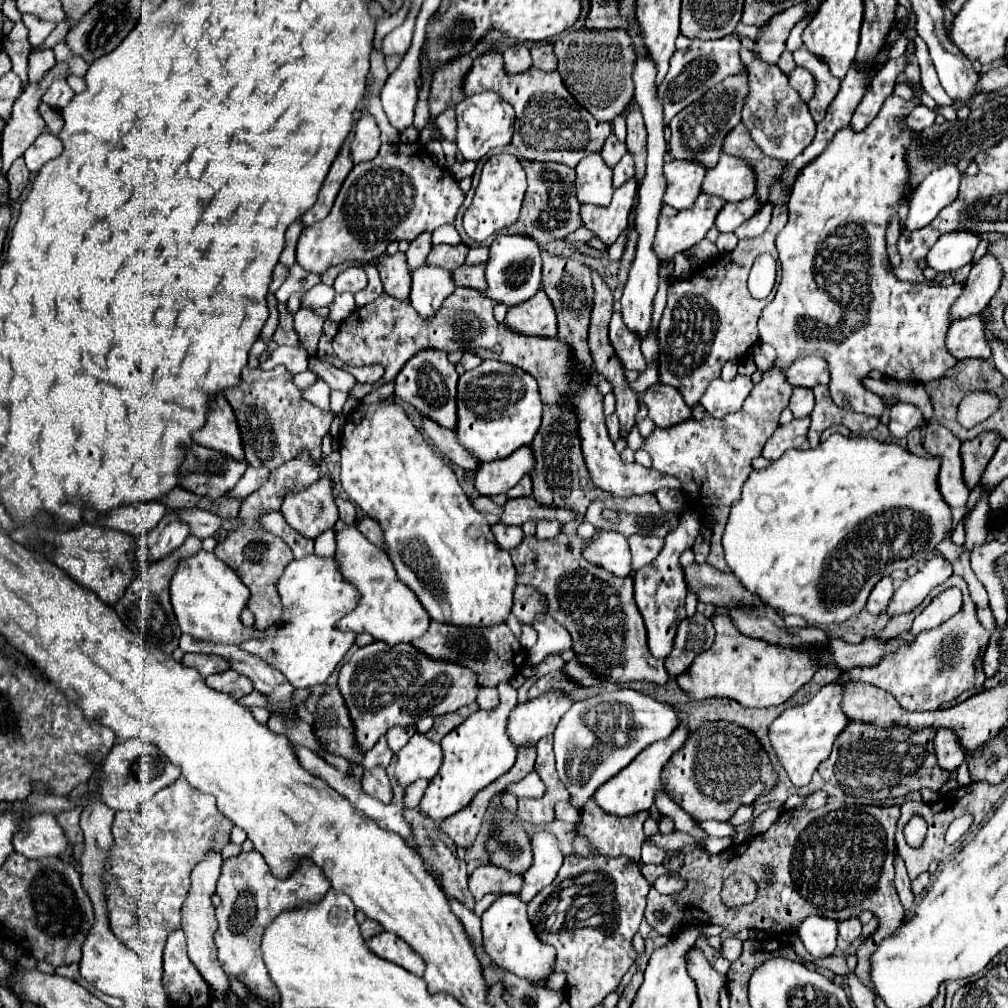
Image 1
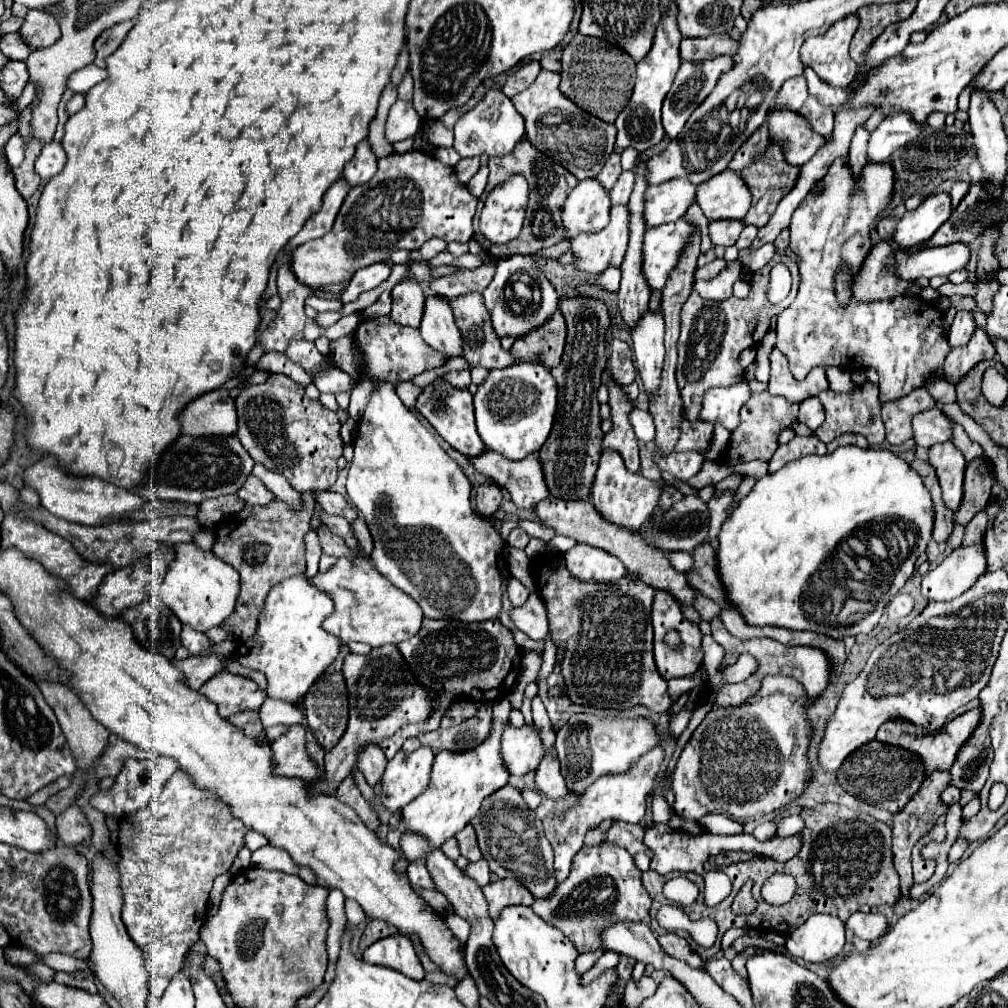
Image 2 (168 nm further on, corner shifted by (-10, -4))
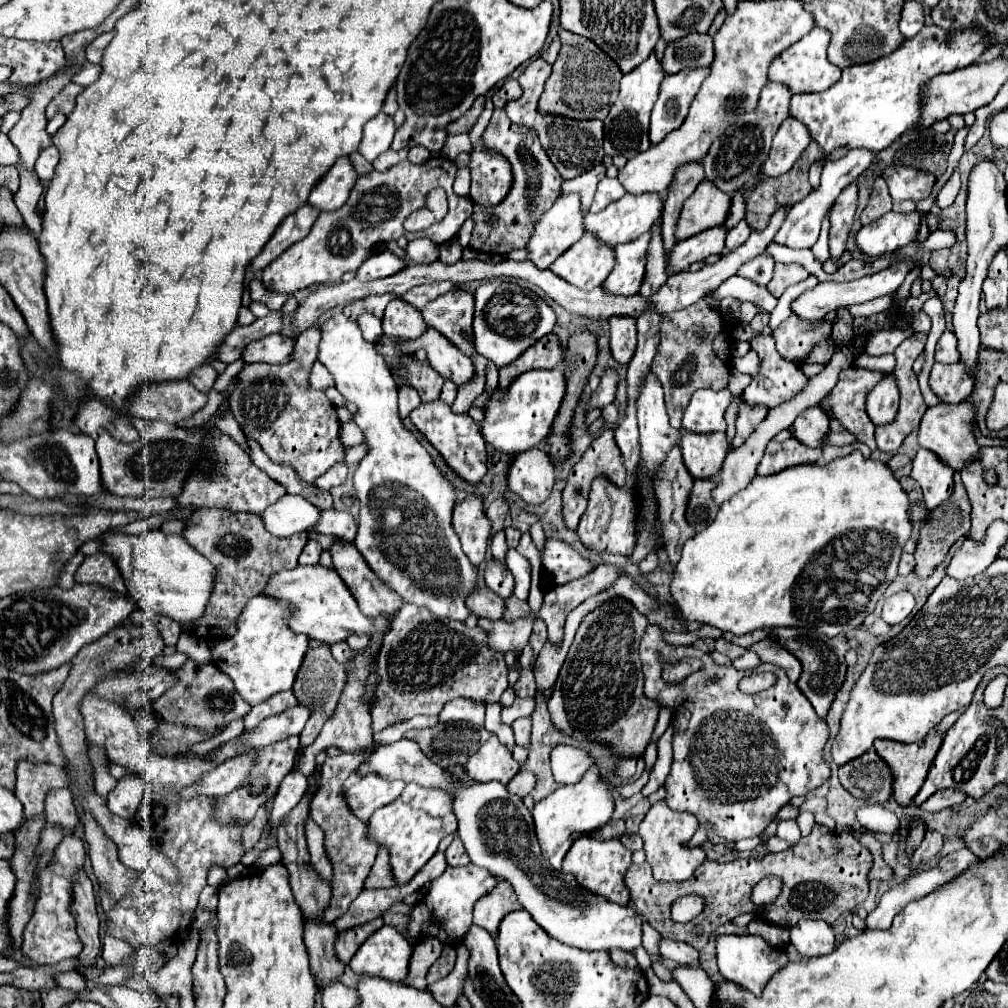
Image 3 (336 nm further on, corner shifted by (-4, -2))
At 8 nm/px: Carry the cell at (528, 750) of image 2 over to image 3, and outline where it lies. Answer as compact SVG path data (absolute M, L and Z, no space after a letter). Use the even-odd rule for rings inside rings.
M492 735L464 767L476 781L500 781L504 785L520 771L520 763L514 759L512 751L500 743L496 735Z

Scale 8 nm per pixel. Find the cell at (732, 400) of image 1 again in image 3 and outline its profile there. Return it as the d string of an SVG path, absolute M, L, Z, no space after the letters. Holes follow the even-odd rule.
M698 389L684 411L682 427L694 433L726 431L724 413L732 403L732 399L734 395L730 393L730 389L720 389L720 391Z

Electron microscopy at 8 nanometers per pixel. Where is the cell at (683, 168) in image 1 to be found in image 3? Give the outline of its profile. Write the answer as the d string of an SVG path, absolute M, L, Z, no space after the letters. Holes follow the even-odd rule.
M626 193L620 201L608 205L604 211L600 211L596 215L588 213L584 219L584 227L586 227L586 231L596 233L598 239L602 239L610 245L628 243L628 241L638 239L642 233L650 231L654 225L658 225L662 219L662 211L664 211L664 199L660 193L640 193L640 195Z

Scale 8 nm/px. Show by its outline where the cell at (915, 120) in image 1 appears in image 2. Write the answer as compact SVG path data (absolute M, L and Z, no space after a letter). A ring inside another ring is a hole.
M894 113L886 117L868 139L868 161L884 163L898 147L920 135L924 127L912 123L910 115Z

